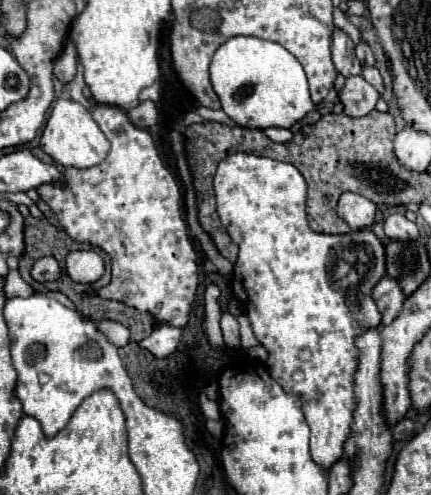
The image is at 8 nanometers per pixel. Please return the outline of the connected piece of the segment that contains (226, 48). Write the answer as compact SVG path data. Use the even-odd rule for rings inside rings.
M233 36L221 44L211 60L211 84L223 110L245 128L291 128L305 114L315 110L307 78L293 54L281 44L253 36Z

